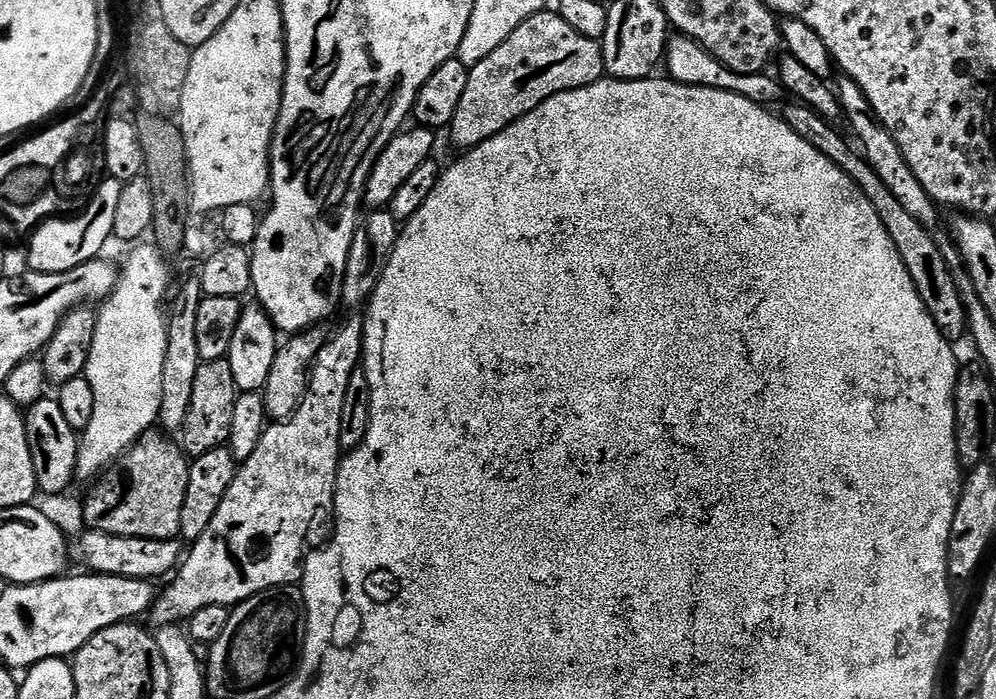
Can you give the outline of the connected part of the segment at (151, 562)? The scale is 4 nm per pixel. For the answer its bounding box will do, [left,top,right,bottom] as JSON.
[74,528,182,582]

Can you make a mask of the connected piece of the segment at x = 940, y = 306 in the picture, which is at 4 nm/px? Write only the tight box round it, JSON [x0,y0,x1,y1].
[782,103,968,342]

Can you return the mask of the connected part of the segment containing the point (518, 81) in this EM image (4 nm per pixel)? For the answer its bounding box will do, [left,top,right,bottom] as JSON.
[450,11,604,150]

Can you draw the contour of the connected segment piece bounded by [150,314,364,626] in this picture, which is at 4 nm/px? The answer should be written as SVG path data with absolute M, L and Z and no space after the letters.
M352 314L349 320L341 322L340 329L333 336L331 333L325 339L322 350L316 356L316 363L312 366L308 390L295 412L288 419L265 427L254 454L250 454L250 458L243 460L237 467L234 482L230 482L230 490L226 490L226 498L222 498L222 506L218 506L218 514L210 518L210 526L206 526L202 535L191 541L189 548L192 549L189 552L187 549L178 571L171 577L172 585L157 595L156 603L150 609L154 625L175 625L187 621L188 617L202 610L202 606L235 606L268 588L296 584L301 579L308 531L316 515L327 508L329 511L336 498L336 475L340 473L342 459L342 402L346 398L346 386L353 372L357 371L363 354L364 316Z

